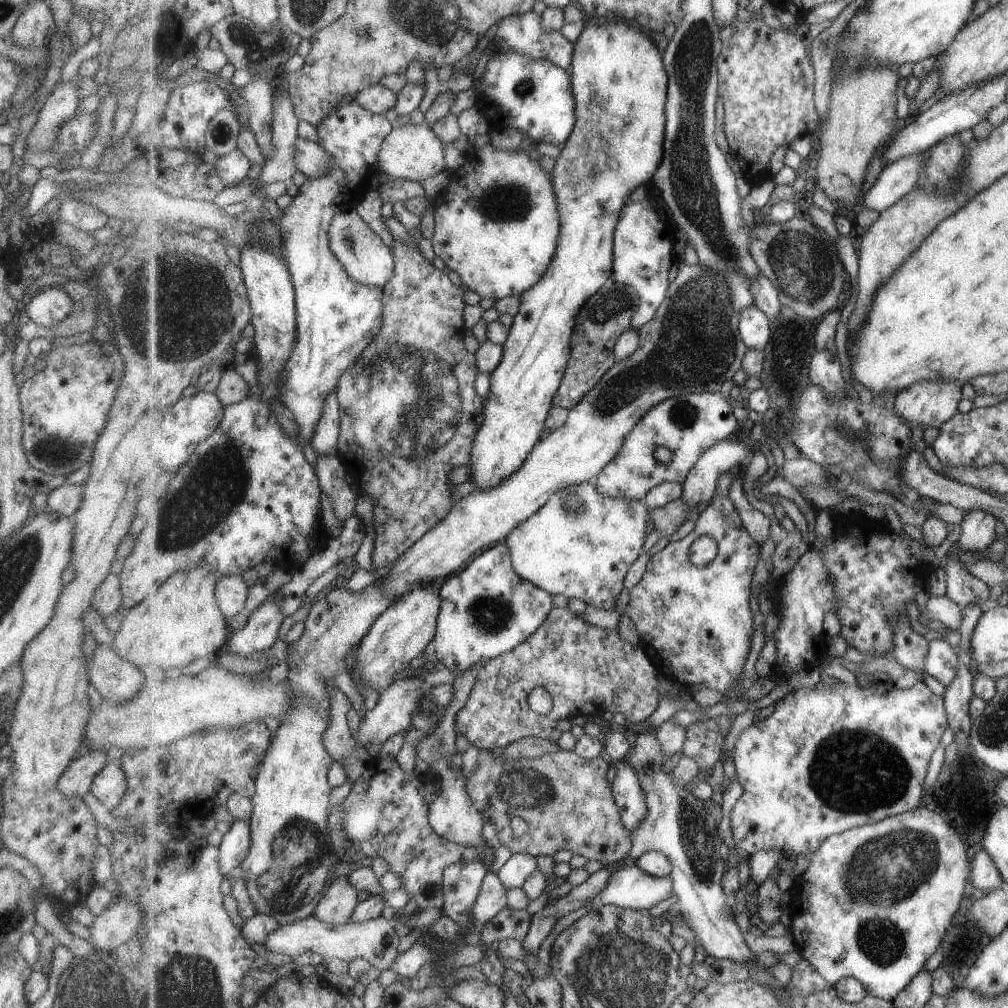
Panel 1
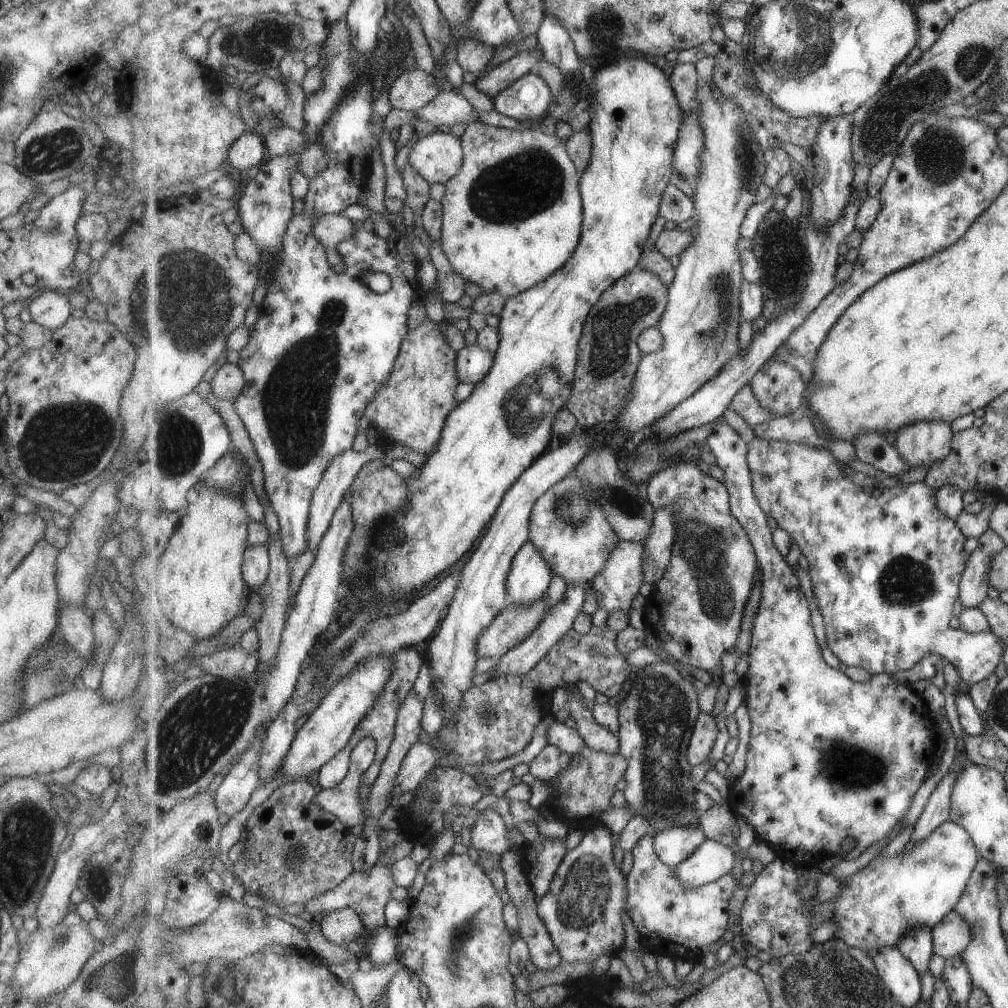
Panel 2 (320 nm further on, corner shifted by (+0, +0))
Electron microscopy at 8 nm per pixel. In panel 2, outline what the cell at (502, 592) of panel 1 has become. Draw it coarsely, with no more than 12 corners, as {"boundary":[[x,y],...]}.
{"boundary":[[534,542],[524,544],[507,579],[509,605],[537,602],[554,570]]}

